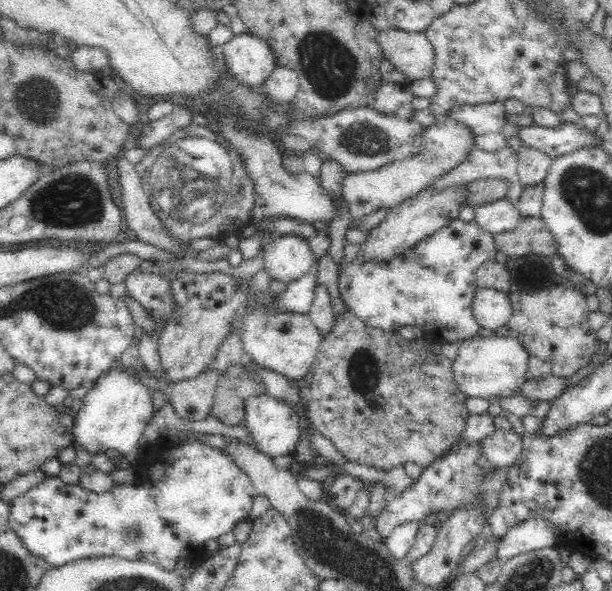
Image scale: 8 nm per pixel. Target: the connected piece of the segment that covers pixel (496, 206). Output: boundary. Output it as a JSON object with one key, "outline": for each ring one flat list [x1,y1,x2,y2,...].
{"outline":[[505,198,474,207,474,222,493,236,515,227,519,218,516,205]]}

